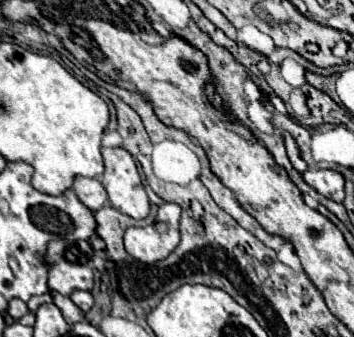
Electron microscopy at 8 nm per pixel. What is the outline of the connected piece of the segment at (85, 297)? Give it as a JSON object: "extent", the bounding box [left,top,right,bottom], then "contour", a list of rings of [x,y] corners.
{"extent":[70,292,94,312],"contour":[[[74,292],[70,298],[72,298],[72,302],[74,302],[82,312],[88,312],[88,310],[92,308],[92,304],[94,304],[94,298],[92,298],[90,292]]]}

